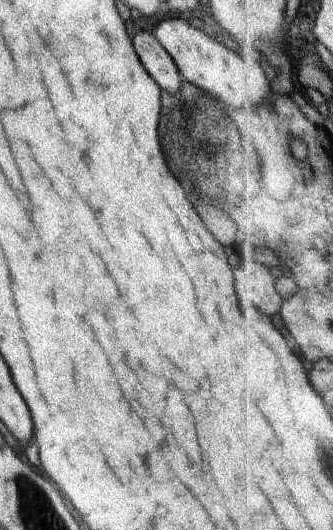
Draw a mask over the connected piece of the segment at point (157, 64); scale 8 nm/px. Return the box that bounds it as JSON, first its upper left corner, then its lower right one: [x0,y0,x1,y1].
[132,31,183,95]

